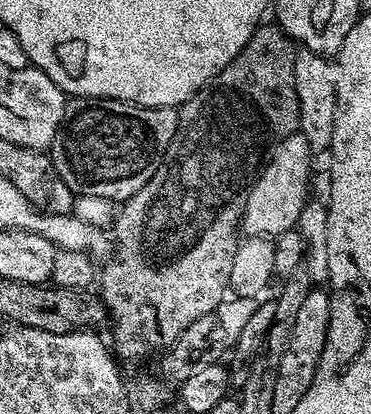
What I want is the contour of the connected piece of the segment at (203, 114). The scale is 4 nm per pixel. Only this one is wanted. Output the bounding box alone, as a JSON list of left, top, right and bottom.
[100,23,298,361]

